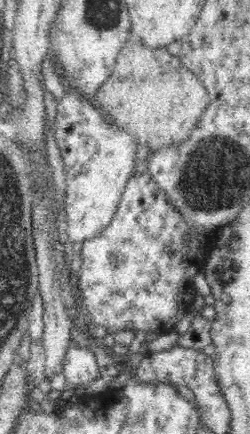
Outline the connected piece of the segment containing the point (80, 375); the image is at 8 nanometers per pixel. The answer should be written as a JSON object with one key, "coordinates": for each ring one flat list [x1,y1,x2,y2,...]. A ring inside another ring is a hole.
{"coordinates":[[72,341,62,366,62,373,73,389,79,385,88,387,89,383,99,378,99,367,93,352,87,350,85,346,75,345]]}

